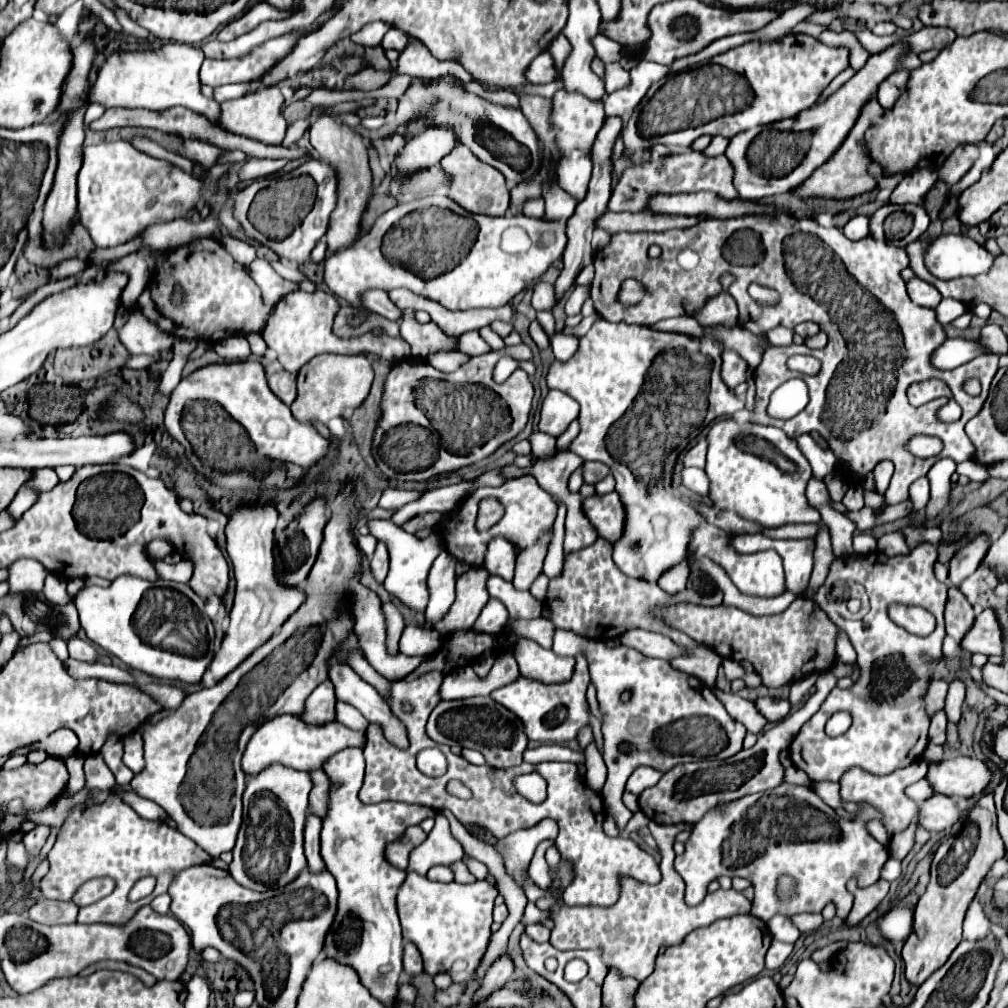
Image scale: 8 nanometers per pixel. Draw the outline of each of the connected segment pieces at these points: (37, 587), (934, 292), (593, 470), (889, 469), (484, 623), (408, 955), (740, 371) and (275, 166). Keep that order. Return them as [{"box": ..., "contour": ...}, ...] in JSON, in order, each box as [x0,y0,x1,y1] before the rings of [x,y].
[{"box":[8,559,48,595],"contour":[[[20,559],[12,567],[8,567],[10,579],[8,579],[8,595],[26,595],[26,593],[42,593],[44,579],[48,571],[38,561]]]},{"box":[906,279,942,309],"contour":[[[920,279],[906,281],[906,291],[908,291],[908,297],[916,305],[920,305],[924,309],[936,309],[938,303],[942,301],[938,289],[936,287],[928,287],[928,283],[926,281],[920,281]]]},{"box":[584,461,610,483],"contour":[[[590,461],[588,465],[584,465],[584,481],[588,481],[588,483],[598,483],[598,481],[602,481],[606,475],[610,475],[610,469],[608,469],[608,465],[604,465],[604,463],[594,463],[594,461]]]},{"box":[874,461,894,493],"contour":[[[880,461],[874,469],[874,479],[876,479],[876,487],[878,487],[878,493],[884,493],[888,489],[888,483],[890,483],[890,477],[894,473],[894,465],[890,461]]]},{"box":[472,599,508,635],"contour":[[[490,599],[488,605],[482,609],[482,613],[476,619],[472,629],[480,631],[480,633],[500,635],[506,629],[506,621],[508,621],[508,611],[504,609],[504,605],[496,599]]]},{"box":[404,941,422,975],"contour":[[[410,941],[404,943],[404,971],[408,975],[416,975],[422,971],[422,955]]]},{"box":[720,351,748,389],"contour":[[[724,351],[722,353],[722,369],[720,369],[720,377],[726,383],[728,389],[734,389],[738,383],[746,381],[746,373],[748,373],[748,365],[744,359],[740,359],[738,353],[734,351]]]},{"box":[238,159,288,181],"contour":[[[248,159],[248,161],[242,165],[238,177],[240,177],[240,181],[262,179],[262,177],[266,177],[266,175],[272,175],[272,173],[280,171],[286,163],[288,163],[288,161],[284,161],[284,159],[274,159],[274,161],[272,161],[272,159]]]}]

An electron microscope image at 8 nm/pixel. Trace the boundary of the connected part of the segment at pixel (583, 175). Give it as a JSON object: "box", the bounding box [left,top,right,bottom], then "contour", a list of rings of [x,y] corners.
{"box":[558,155,590,201],"contour":[[[590,155],[588,157],[572,157],[572,159],[562,159],[558,163],[558,185],[576,201],[582,201],[588,191],[588,181],[590,181]]]}

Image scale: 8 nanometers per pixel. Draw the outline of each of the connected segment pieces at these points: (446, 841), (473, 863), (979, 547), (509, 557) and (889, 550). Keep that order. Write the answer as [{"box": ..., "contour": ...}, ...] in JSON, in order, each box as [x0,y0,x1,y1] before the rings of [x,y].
[{"box":[408,813,464,875],"contour":[[[437,813],[434,819],[435,825],[428,839],[412,851],[408,871],[426,875],[432,865],[450,865],[464,857],[464,849],[452,836],[448,819],[441,813]]]},{"box":[464,857,488,879],"contour":[[[468,857],[468,861],[464,861],[464,863],[466,863],[468,871],[470,871],[476,879],[488,879],[488,869],[486,869],[480,861],[476,861],[476,859],[470,859],[470,857]]]},{"box":[948,535,990,585],"contour":[[[976,535],[972,541],[962,545],[954,553],[954,557],[950,559],[950,575],[948,575],[952,585],[960,585],[962,579],[970,577],[978,569],[978,565],[982,563],[982,559],[988,553],[988,547],[990,547],[990,537]]]},{"box":[484,537,516,581],"contour":[[[494,537],[494,541],[488,543],[484,569],[490,575],[498,575],[498,577],[502,577],[506,581],[512,581],[514,563],[516,563],[514,545],[510,541],[502,541],[502,537]]]},{"box":[877,531,910,557],"contour":[[[902,531],[885,534],[877,540],[877,550],[885,553],[889,557],[896,555],[906,555],[910,549],[904,543],[904,533]]]}]

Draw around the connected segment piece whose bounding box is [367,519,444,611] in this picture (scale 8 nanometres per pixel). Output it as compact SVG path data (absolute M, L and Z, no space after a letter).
M374 519L368 523L369 529L372 529L372 535L386 543L388 547L388 553L390 553L390 571L388 571L388 577L384 581L384 587L386 591L398 599L404 607L412 609L412 611L424 611L426 605L428 605L428 585L426 585L426 577L428 577L428 571L430 571L430 565L432 561L438 557L438 553L444 549L442 547L442 541L436 533L432 533L432 537L420 541L416 539L414 535L406 533L402 527L394 525L392 521Z

